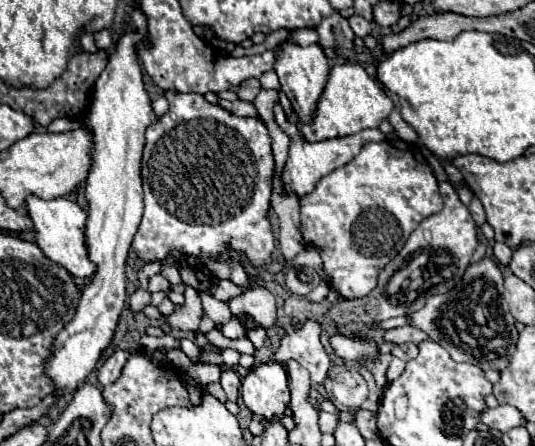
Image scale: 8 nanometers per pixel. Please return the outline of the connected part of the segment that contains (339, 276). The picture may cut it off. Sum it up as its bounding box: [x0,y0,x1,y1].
[300,139,442,299]

